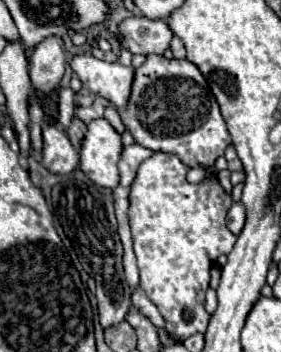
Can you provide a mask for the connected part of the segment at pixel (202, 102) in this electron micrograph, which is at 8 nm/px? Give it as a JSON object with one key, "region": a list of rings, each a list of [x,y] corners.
{"region":[[[150,54],[146,62],[136,68],[130,104],[126,110],[120,110],[120,118],[138,144],[176,154],[190,168],[198,164],[210,168],[232,142],[206,78],[198,66],[186,58],[168,60],[164,56]]]}

